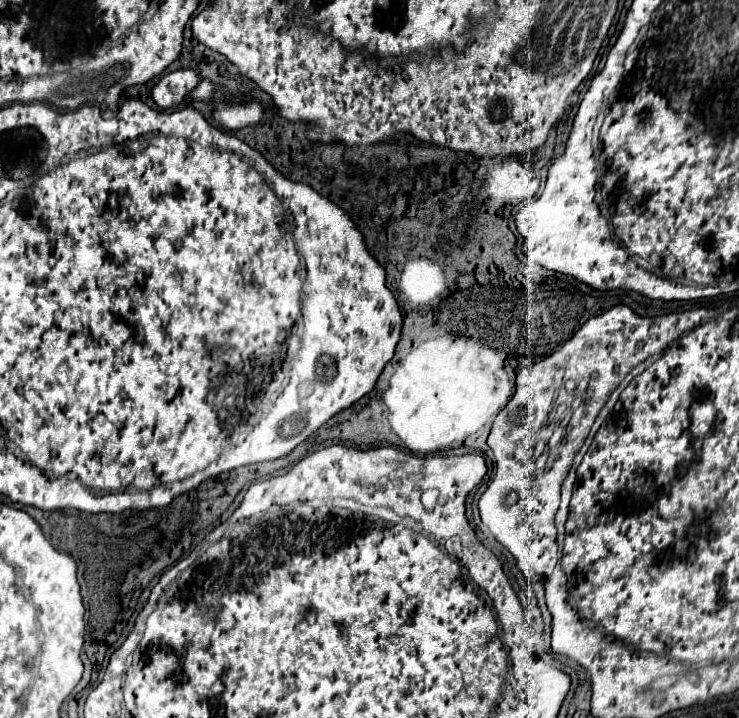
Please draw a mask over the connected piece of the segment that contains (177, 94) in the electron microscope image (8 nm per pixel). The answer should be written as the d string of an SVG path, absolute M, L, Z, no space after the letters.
M178 69L168 75L164 75L152 89L154 101L168 109L174 107L176 101L182 101L186 93L190 93L200 83L200 77L192 69Z

